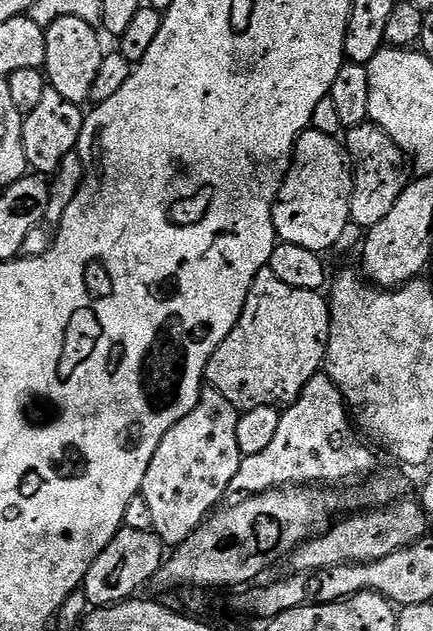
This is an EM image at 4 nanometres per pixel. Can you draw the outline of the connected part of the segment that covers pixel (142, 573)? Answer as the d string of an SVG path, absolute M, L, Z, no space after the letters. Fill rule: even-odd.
M121 528L119 534L98 554L96 561L86 574L82 589L89 605L101 608L107 604L121 604L137 595L140 587L151 585L160 565L166 559L166 546L155 532Z

